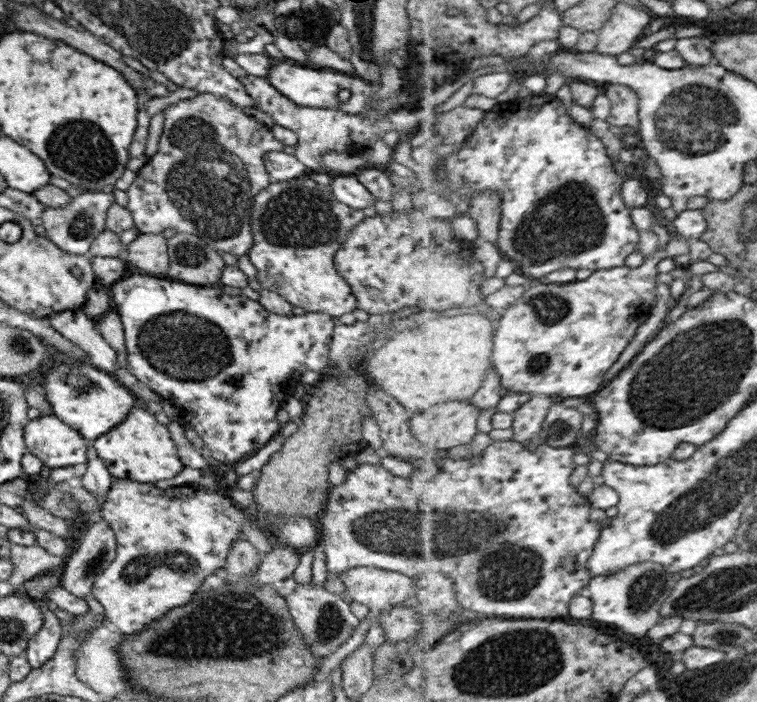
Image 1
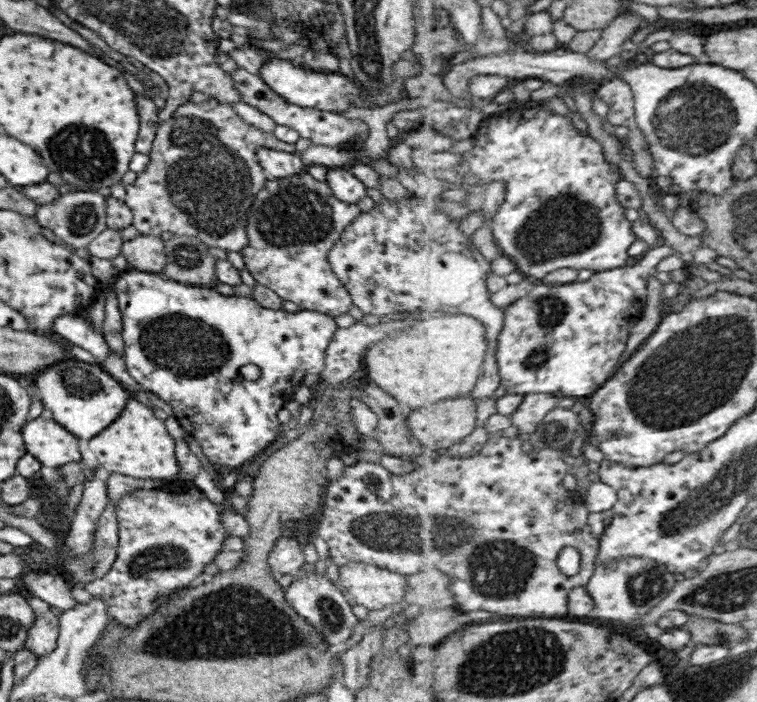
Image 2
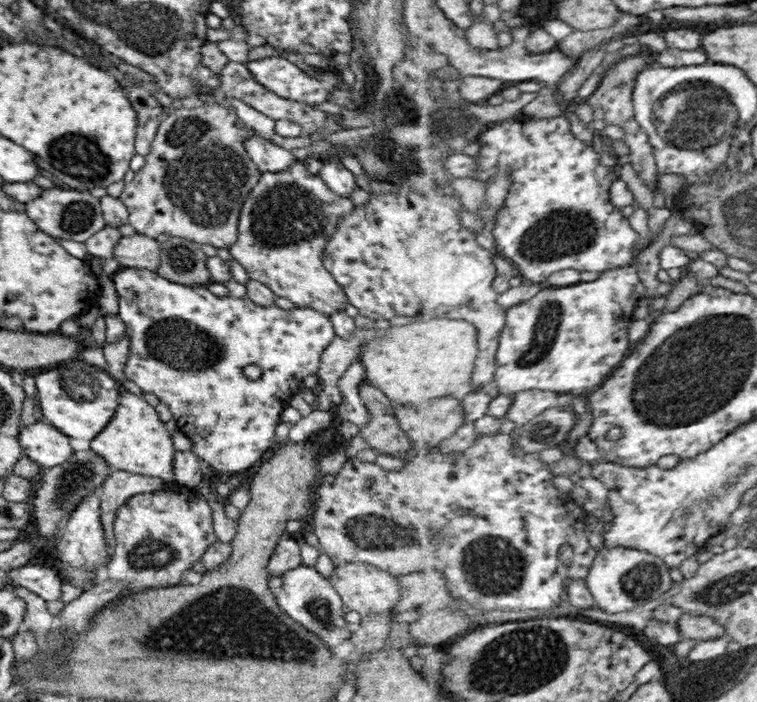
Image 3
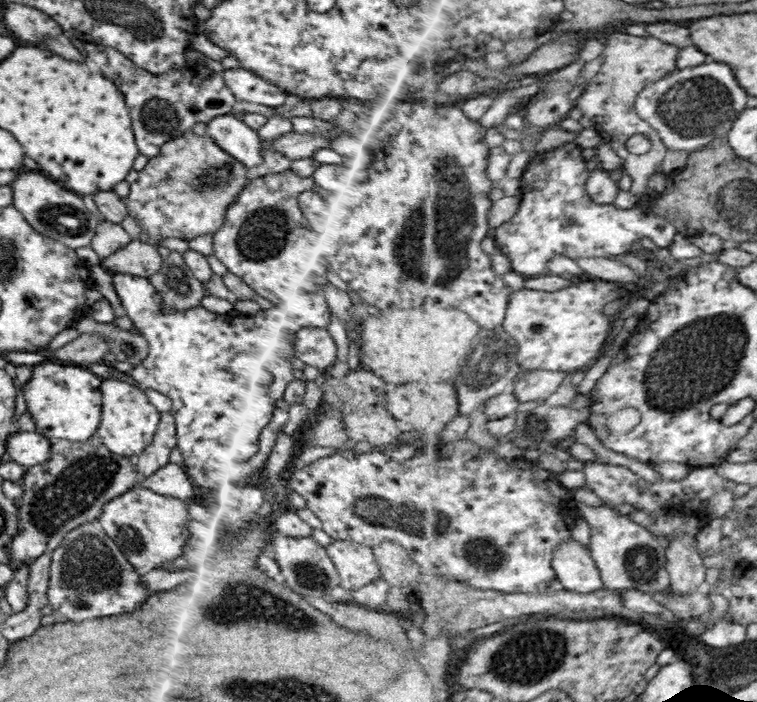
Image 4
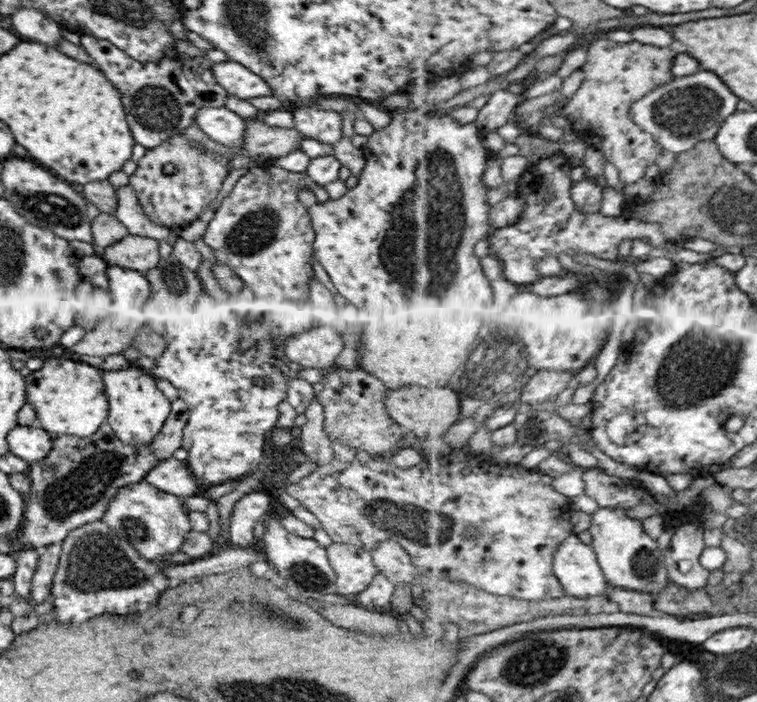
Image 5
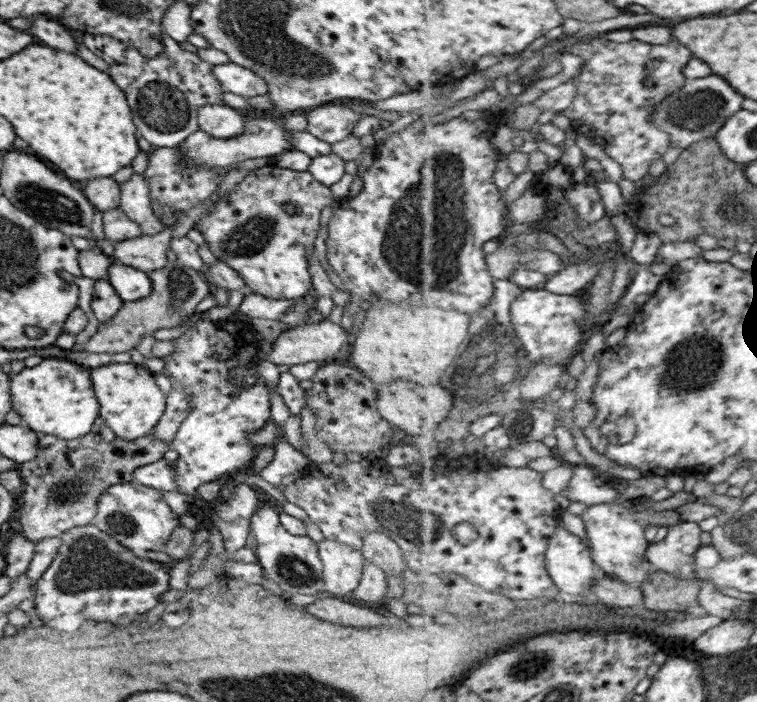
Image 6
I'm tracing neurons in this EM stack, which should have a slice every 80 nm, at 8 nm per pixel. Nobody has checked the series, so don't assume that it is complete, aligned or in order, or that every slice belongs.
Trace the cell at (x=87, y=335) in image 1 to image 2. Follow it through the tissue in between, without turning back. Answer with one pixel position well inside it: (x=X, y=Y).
(x=75, y=329)

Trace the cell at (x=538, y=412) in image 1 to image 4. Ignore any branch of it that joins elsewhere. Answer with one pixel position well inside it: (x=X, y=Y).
(x=539, y=384)

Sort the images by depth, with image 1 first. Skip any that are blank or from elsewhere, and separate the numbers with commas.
1, 2, 3, 4, 5, 6

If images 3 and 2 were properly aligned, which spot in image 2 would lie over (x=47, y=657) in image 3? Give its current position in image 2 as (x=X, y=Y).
(x=51, y=664)

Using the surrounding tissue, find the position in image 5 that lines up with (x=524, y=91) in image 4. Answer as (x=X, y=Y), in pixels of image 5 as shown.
(x=516, y=97)

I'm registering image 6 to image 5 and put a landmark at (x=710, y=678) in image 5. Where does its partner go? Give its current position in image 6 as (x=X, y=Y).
(x=704, y=678)

